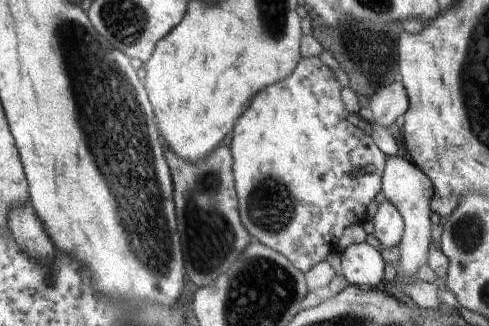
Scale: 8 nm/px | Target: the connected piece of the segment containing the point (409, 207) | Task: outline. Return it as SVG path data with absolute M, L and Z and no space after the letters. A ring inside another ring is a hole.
M388 156L386 168L382 178L382 194L385 200L392 202L403 215L404 226L403 238L400 241L400 264L397 267L398 275L409 280L419 272L422 264L426 264L428 248L430 248L430 200L435 196L435 186L426 174L413 163L404 158Z

